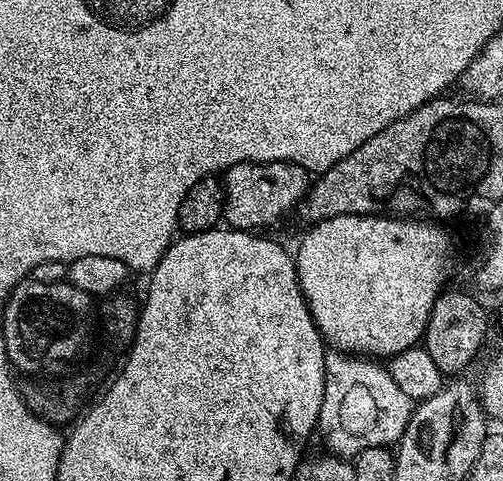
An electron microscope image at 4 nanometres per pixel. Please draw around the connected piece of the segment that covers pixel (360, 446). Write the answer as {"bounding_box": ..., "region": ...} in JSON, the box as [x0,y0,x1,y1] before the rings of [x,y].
{"bounding_box":[318,349,412,459],"region":[[[331,349],[325,359],[325,393],[318,432],[334,456],[353,459],[369,447],[388,448],[403,437],[411,418],[412,399],[395,384],[386,368],[342,350]]]}

